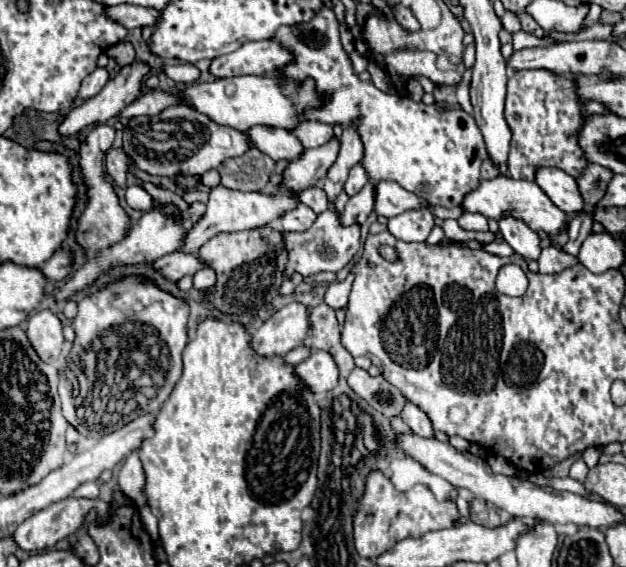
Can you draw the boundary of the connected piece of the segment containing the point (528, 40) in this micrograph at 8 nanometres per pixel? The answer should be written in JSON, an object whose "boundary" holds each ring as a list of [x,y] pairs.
{"boundary":[[[523,30],[518,31],[512,35],[512,47],[518,51],[518,49],[526,49],[526,47],[542,47],[542,45],[552,45],[554,41],[548,39],[548,37],[536,37],[532,33],[526,33]]]}

